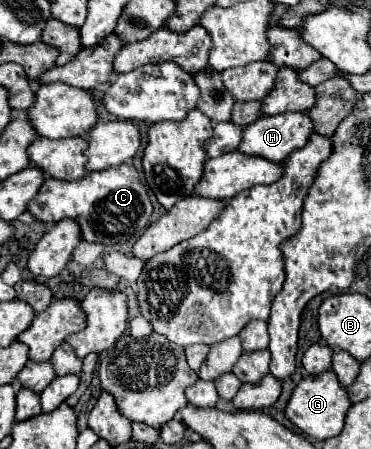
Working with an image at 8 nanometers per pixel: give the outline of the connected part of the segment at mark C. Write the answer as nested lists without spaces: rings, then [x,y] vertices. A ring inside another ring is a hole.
[[[131,164],[113,166],[109,170],[87,172],[83,178],[67,182],[45,178],[43,186],[27,204],[27,212],[39,222],[59,222],[71,218],[81,228],[81,238],[99,244],[119,244],[135,240],[149,226],[153,206],[147,188],[141,184],[137,170]]]

